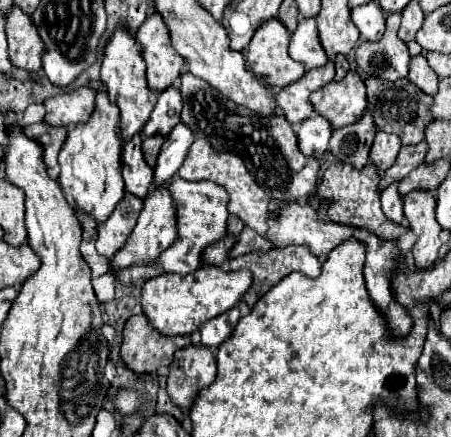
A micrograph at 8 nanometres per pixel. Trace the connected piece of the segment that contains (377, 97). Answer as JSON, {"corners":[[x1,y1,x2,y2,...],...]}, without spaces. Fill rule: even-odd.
{"corners":[[369,77,369,79,365,79,365,85,367,85,367,101,369,101,367,111,371,111,377,131,399,135,403,145,421,143,423,135,425,135,425,127,433,121,433,117,431,117,433,97,423,93,409,79,381,81,377,77]]}

